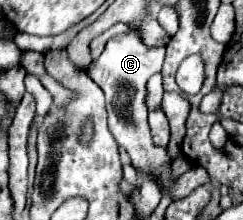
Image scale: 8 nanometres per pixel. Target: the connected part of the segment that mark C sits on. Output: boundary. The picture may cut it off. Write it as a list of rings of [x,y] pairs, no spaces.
[[[131,30],[129,34],[119,34],[113,42],[107,42],[103,54],[91,62],[87,68],[89,78],[105,92],[107,98],[107,114],[109,114],[109,130],[123,146],[129,156],[131,164],[137,172],[153,176],[165,194],[171,196],[171,200],[181,200],[187,198],[195,188],[203,186],[209,182],[209,174],[203,166],[193,166],[181,176],[173,178],[173,168],[171,162],[165,162],[165,148],[155,146],[149,134],[149,124],[147,124],[147,106],[145,106],[145,84],[147,80],[161,72],[165,60],[165,48],[149,48],[141,42],[139,34]]]

